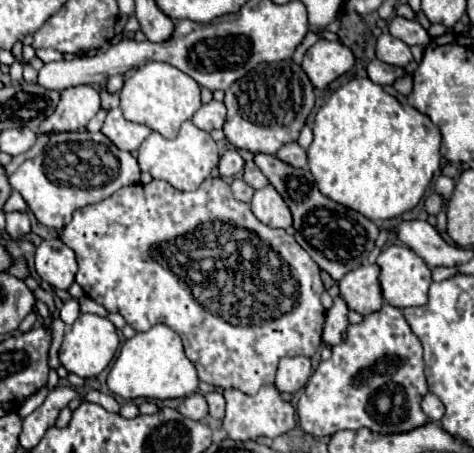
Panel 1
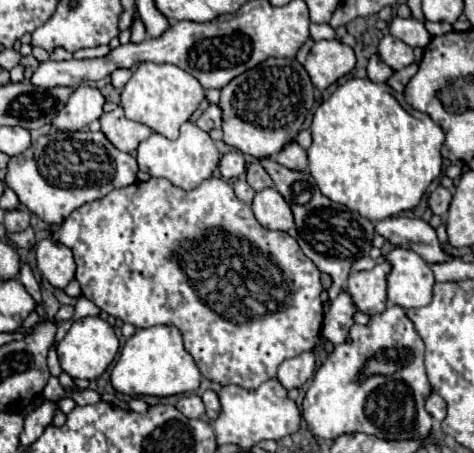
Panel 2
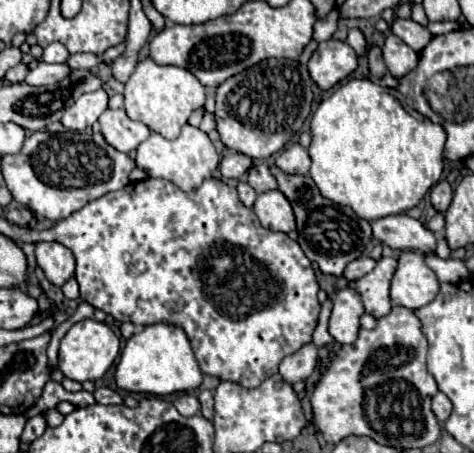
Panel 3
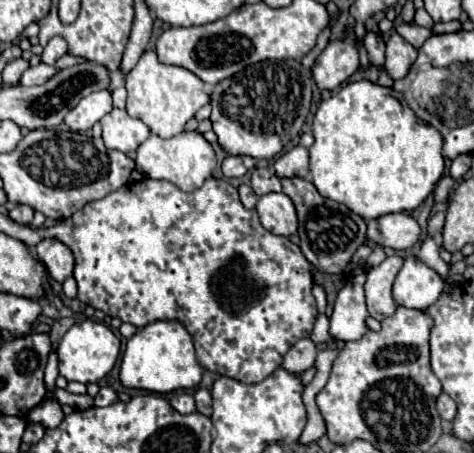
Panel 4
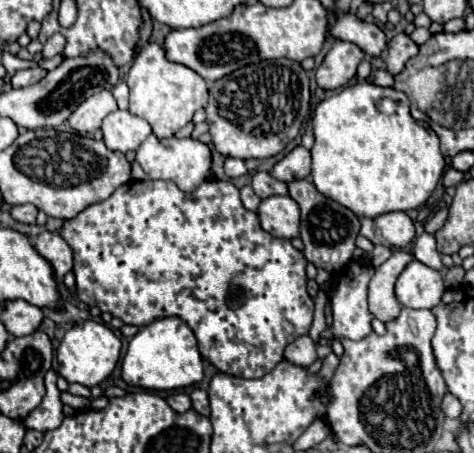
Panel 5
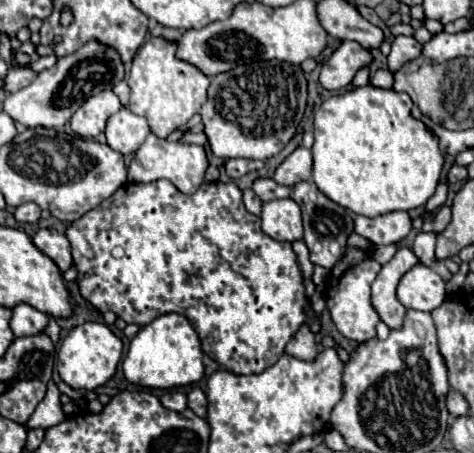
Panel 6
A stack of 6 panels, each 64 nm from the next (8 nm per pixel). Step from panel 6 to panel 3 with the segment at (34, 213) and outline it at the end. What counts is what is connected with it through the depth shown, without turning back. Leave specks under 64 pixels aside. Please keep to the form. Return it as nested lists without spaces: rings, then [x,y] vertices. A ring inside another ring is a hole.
[[[18,206],[18,208],[10,208],[6,214],[4,214],[4,218],[8,220],[8,222],[12,222],[12,224],[16,224],[16,226],[28,226],[30,224],[30,220],[32,220],[32,214],[30,214],[30,210],[28,208],[24,208],[24,206]]]

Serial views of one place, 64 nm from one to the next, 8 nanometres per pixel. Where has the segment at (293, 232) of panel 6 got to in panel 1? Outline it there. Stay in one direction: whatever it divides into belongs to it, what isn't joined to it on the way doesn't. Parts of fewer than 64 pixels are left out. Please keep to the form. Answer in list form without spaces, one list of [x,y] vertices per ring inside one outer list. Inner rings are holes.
[[[270,184],[254,192],[250,206],[252,206],[254,216],[260,222],[264,222],[264,224],[268,224],[272,228],[288,228],[288,226],[292,226],[290,208],[284,204],[282,196]]]

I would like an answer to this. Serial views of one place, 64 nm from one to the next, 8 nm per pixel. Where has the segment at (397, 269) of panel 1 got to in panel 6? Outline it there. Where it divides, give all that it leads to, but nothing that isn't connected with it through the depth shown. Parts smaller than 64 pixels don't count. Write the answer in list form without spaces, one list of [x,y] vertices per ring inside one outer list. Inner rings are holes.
[[[416,264],[412,266],[398,284],[398,300],[412,310],[432,312],[446,298],[444,280],[428,266]]]

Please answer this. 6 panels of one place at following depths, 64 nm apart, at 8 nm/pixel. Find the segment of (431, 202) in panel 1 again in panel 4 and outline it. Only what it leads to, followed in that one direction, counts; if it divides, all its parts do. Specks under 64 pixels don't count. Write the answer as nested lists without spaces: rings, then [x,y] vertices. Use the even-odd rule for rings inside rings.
[[[444,176],[444,178],[436,184],[436,188],[434,188],[434,200],[436,200],[436,202],[446,202],[448,196],[450,196],[452,186],[454,186],[454,180],[452,180],[450,176]]]

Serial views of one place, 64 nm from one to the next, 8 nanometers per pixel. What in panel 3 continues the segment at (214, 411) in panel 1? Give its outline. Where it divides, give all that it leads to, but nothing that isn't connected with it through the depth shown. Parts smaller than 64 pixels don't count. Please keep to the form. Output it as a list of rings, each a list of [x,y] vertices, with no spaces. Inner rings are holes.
[[[202,390],[198,394],[198,400],[202,404],[202,416],[208,418],[208,420],[212,420],[214,418],[214,394],[210,390]]]

